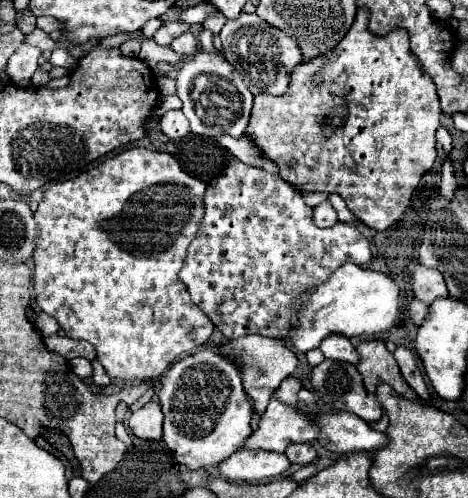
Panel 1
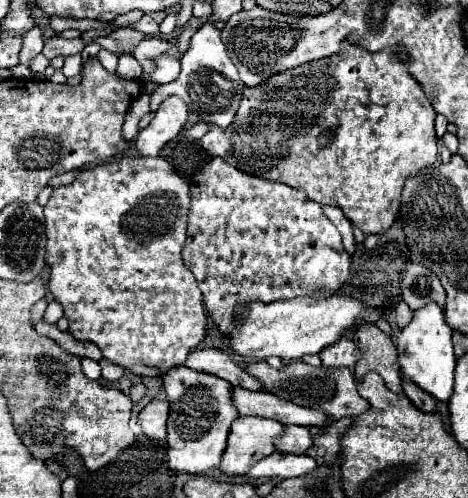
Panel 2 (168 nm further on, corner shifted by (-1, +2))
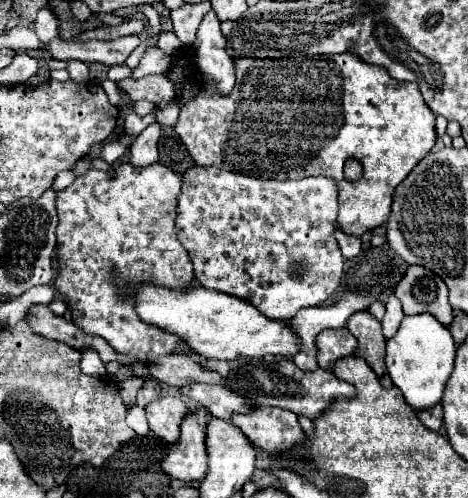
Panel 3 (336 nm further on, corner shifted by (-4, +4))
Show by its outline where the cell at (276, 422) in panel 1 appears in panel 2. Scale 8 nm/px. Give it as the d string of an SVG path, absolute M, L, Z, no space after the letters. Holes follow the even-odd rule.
M261 416L237 418L229 428L219 470L227 476L245 476L259 458L275 450L273 438L281 436L281 430L285 430L285 426L277 420Z

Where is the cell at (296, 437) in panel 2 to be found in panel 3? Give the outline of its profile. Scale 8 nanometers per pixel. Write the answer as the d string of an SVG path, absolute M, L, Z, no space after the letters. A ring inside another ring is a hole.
M256 406L250 414L236 414L230 418L254 446L268 454L278 454L302 444L306 434L298 424L298 416L284 408Z

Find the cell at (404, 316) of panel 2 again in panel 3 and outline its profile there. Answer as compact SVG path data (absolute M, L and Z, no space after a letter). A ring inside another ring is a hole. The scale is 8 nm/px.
M390 296L386 302L386 316L382 320L382 328L384 328L386 338L392 338L398 332L402 318L404 318L404 312L400 308L400 302L396 300L396 296Z

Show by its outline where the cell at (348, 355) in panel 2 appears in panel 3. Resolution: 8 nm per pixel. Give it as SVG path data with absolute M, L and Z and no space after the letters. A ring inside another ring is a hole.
M330 328L320 332L316 338L318 366L322 370L332 370L338 360L348 358L356 352L356 344L358 340L348 332L348 328Z

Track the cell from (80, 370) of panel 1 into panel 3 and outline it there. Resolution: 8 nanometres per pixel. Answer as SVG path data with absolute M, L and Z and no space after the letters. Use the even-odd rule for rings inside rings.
M82 350L82 362L80 368L84 374L94 376L94 378L106 378L106 370L104 370L104 362L100 360L100 356L96 356L96 352L92 350Z

